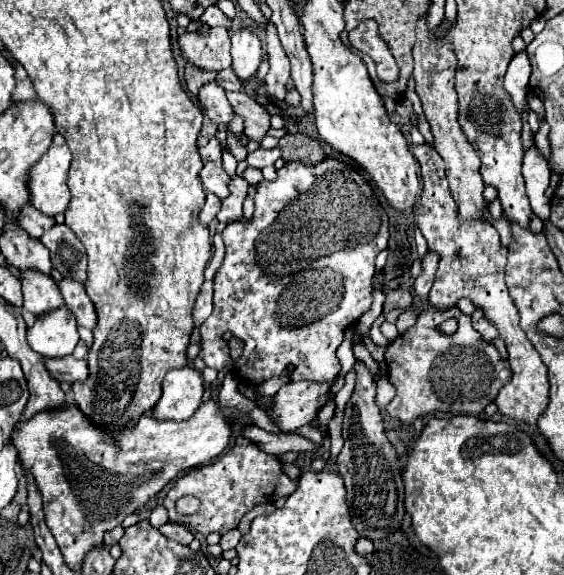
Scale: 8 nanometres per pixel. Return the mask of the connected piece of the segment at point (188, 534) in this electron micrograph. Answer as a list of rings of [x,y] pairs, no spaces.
[[[167,522],[167,524],[163,524],[159,530],[161,530],[161,534],[165,534],[167,538],[177,540],[177,542],[181,542],[181,544],[191,544],[193,538],[195,538],[193,532],[191,532],[187,526],[175,524],[175,522]]]

